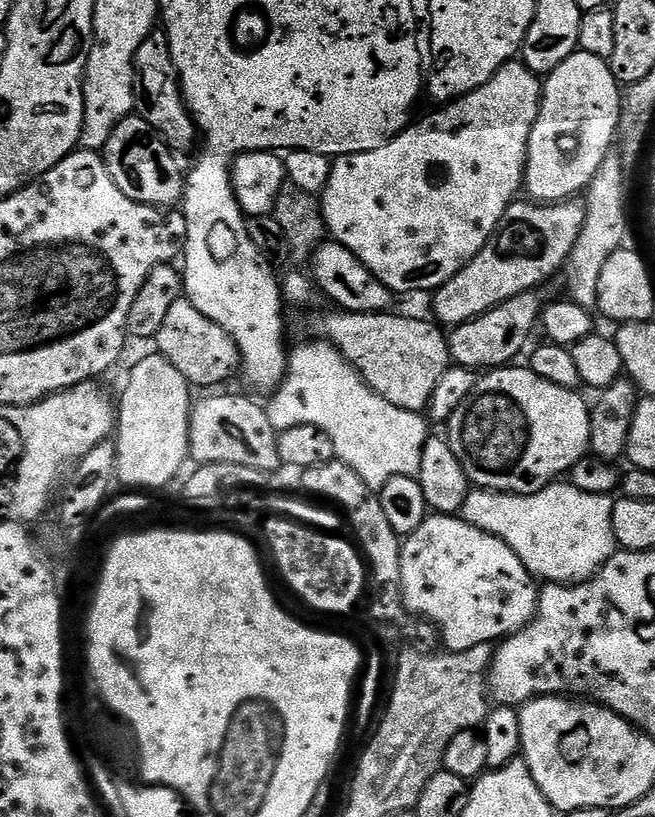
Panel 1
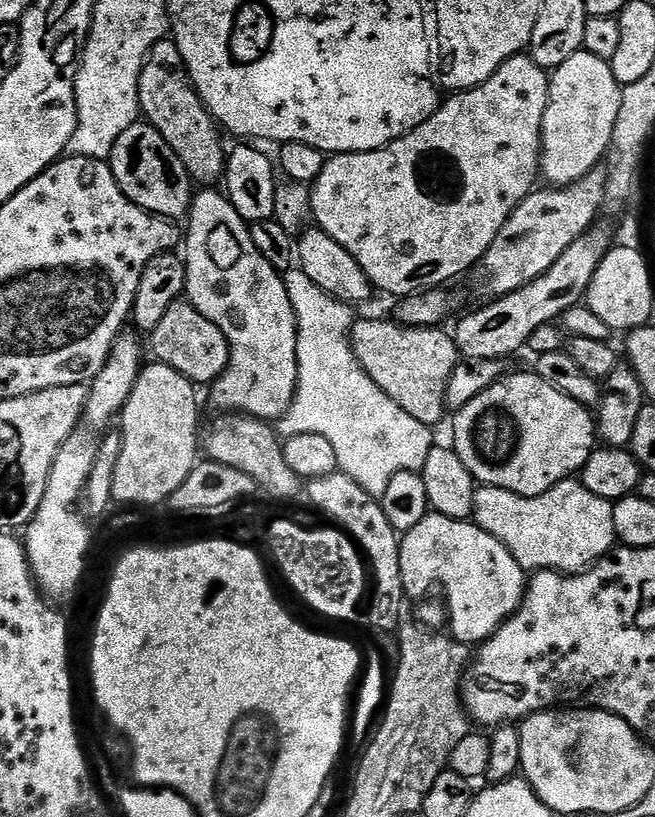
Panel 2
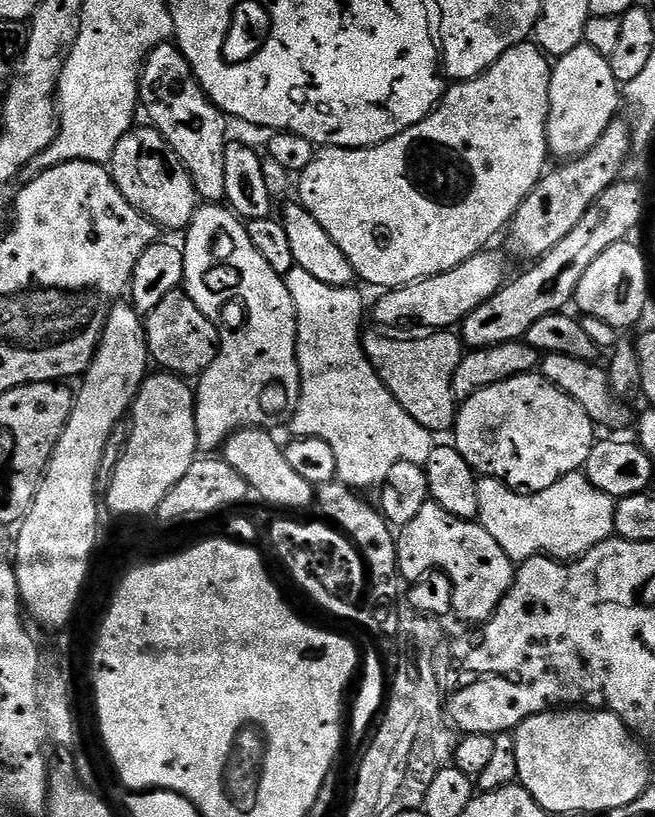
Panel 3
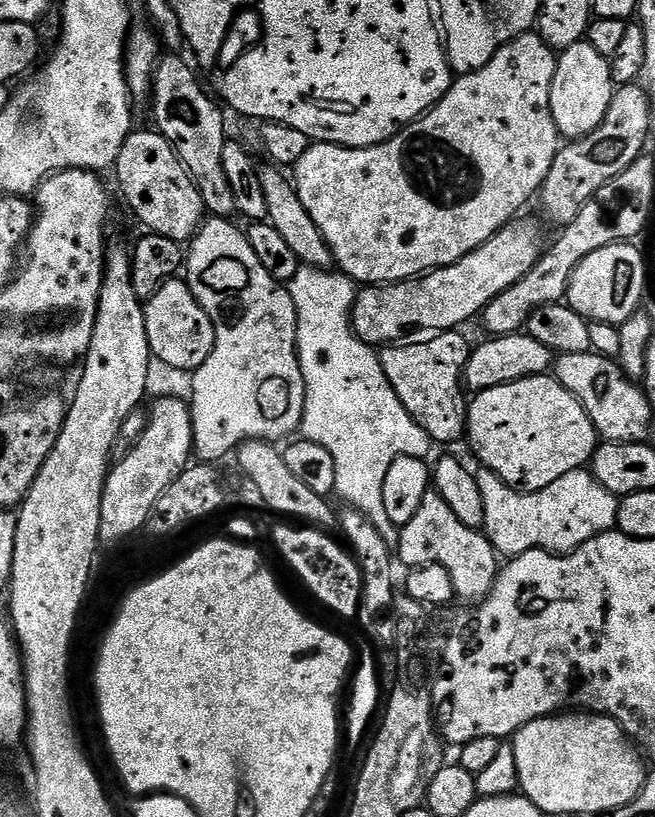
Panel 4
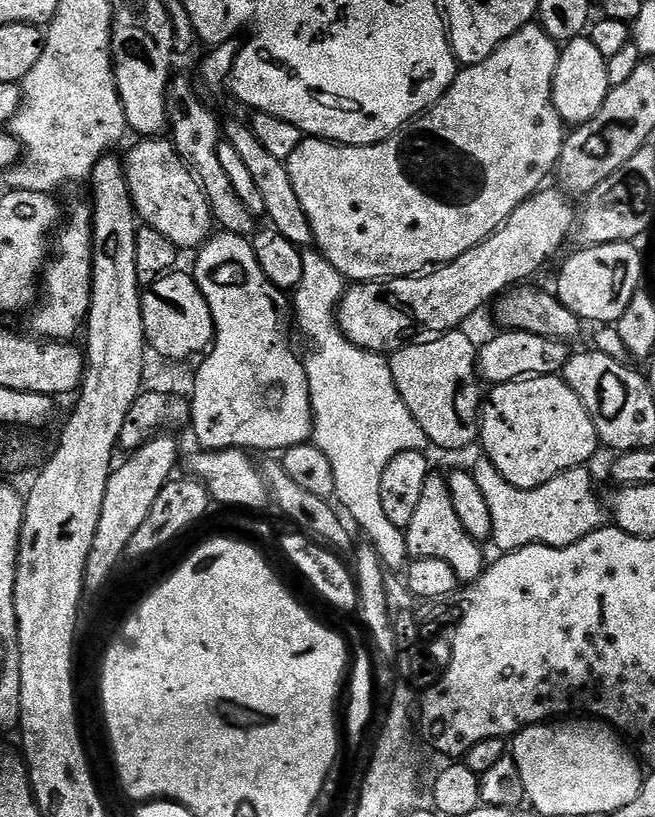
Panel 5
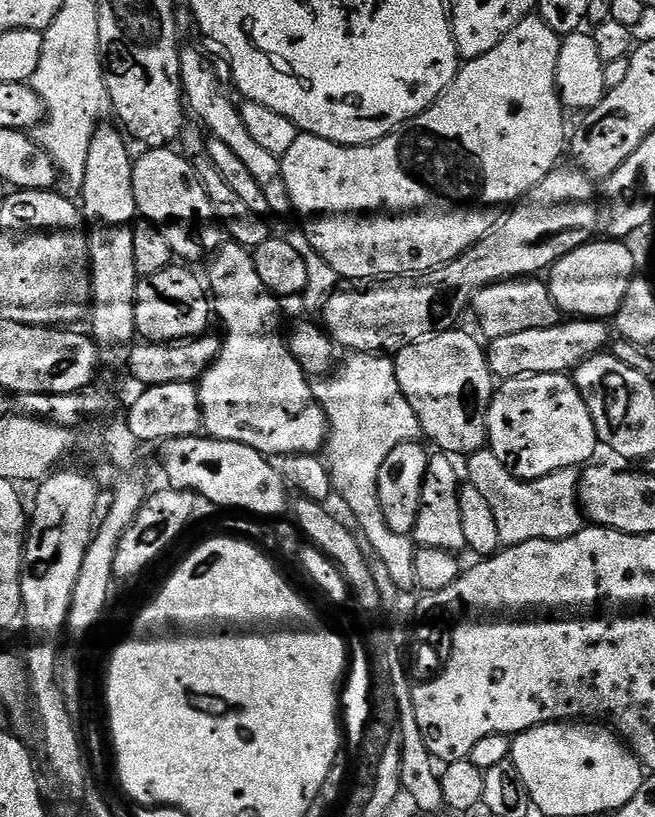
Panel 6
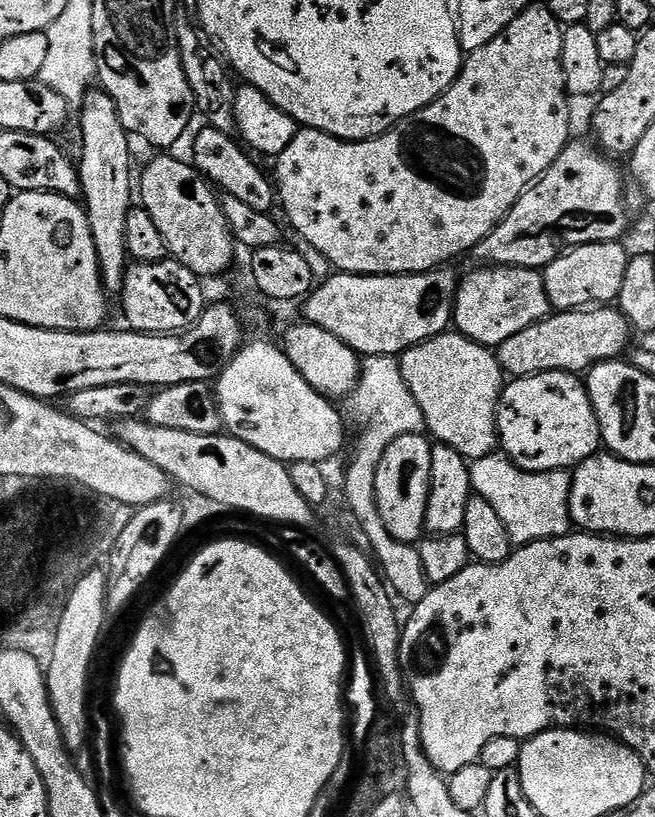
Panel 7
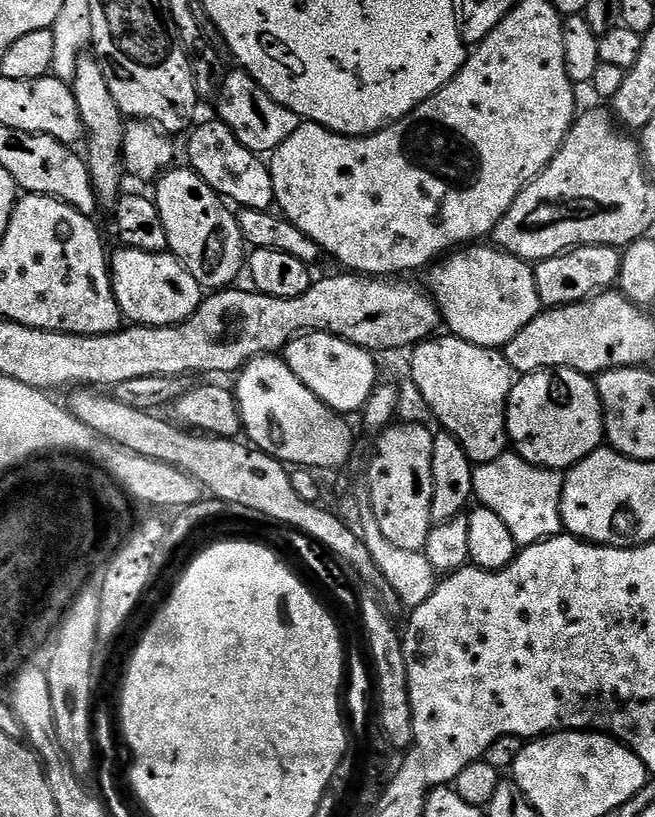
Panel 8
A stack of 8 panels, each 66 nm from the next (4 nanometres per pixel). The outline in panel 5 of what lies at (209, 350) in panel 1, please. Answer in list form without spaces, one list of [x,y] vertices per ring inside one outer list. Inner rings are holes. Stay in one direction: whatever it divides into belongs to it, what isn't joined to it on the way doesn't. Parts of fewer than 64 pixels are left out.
[[[173,270],[159,276],[151,286],[143,289],[140,298],[147,347],[169,362],[184,362],[182,360],[188,360],[191,356],[199,357],[207,353],[216,338],[210,306],[202,290],[198,290],[195,275],[188,273],[187,276],[180,271]]]

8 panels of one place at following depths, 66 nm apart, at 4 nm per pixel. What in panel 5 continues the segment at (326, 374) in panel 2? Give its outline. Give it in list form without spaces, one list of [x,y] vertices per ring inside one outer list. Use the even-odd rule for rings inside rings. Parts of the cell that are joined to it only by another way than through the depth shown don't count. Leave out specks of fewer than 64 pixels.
[[[318,250],[304,252],[302,266],[302,282],[291,293],[290,303],[294,309],[294,324],[304,331],[308,339],[308,357],[303,357],[302,363],[306,370],[310,402],[312,403],[312,434],[311,443],[326,454],[326,459],[334,470],[335,503],[345,513],[352,515],[351,523],[364,531],[364,538],[378,550],[378,558],[384,563],[385,569],[404,570],[410,563],[404,529],[394,526],[390,518],[386,518],[386,510],[382,510],[382,474],[386,466],[398,454],[403,452],[418,452],[429,447],[428,436],[418,426],[414,414],[402,402],[398,390],[394,386],[391,363],[379,352],[368,352],[364,348],[354,346],[342,334],[336,323],[336,310],[340,307],[340,299],[344,297],[346,281],[344,276],[330,266],[330,262]]]

